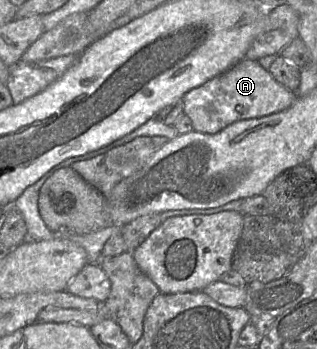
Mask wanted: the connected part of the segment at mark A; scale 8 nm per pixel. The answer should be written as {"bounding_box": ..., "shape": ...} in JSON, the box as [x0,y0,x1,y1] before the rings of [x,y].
{"bounding_box":[181,59,297,134],"shape":[[[243,59],[230,70],[212,78],[201,86],[188,91],[181,99],[183,114],[190,118],[193,130],[199,133],[216,134],[234,122],[265,117],[289,108],[297,94],[278,83],[257,60]]]}

